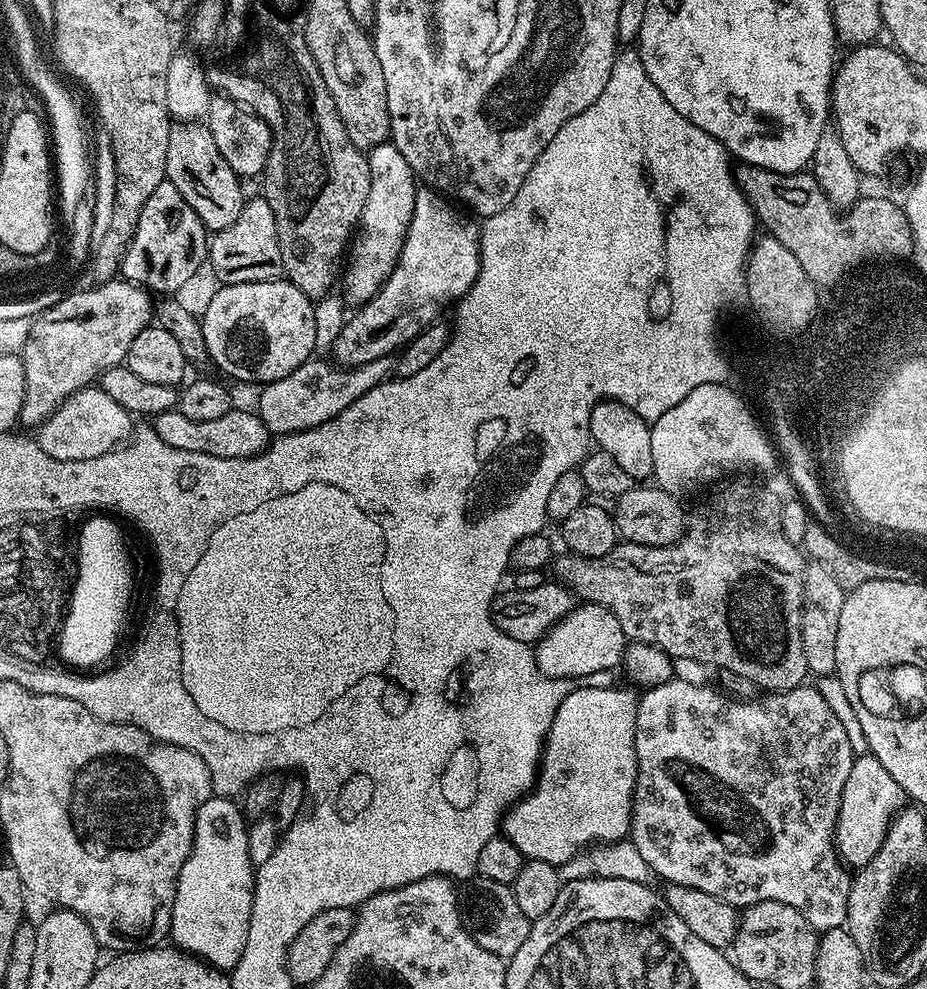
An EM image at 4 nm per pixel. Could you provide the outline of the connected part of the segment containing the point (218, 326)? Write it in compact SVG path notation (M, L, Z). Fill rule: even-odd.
M286 278L267 280L266 282L242 282L217 287L217 292L208 300L204 314L199 317L201 334L205 338L207 359L217 364L228 376L236 380L245 380L248 384L263 386L286 374L294 374L298 366L313 359L317 351L314 338L314 304L298 286Z

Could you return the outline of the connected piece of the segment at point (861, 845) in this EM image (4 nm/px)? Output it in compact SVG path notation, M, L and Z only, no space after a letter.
M870 754L857 755L850 766L850 775L846 778L846 786L842 786L842 802L838 806L834 837L836 855L849 869L859 870L867 866L870 858L874 858L874 854L878 854L886 836L886 830L891 826L897 812L905 807L905 804L906 797L902 786L898 786L898 782L894 782L894 778L888 773L886 766L882 766L882 762L878 762L878 758L874 758Z

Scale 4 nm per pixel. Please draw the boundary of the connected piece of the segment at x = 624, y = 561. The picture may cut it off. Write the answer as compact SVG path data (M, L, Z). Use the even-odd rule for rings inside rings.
M725 483L721 492L713 494L709 500L704 500L696 509L689 511L684 525L684 537L676 544L655 548L641 544L618 542L610 554L602 554L602 558L582 558L571 554L557 555L554 560L556 568L555 579L568 588L573 597L590 604L601 604L613 612L614 617L622 624L629 641L638 644L658 646L665 654L680 660L693 660L696 664L709 664L712 668L721 668L724 672L733 672L752 684L757 684L760 690L769 692L788 692L799 688L809 679L810 673L806 666L806 650L802 650L802 614L804 613L804 570L806 557L801 549L786 534L782 534L782 518L780 517L781 497L776 497L768 488L760 484L728 484Z

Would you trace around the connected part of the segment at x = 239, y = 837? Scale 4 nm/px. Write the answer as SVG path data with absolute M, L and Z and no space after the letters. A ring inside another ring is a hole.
M213 795L212 799L205 800L203 806L196 809L194 838L190 842L186 862L180 866L180 873L174 882L171 943L180 951L199 956L204 963L221 970L235 968L246 946L256 889L256 874L248 849L248 825L249 821L235 799Z

